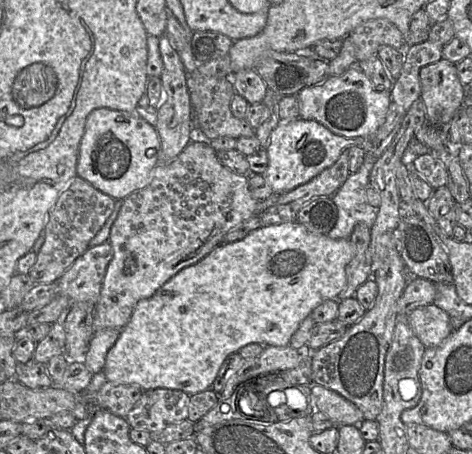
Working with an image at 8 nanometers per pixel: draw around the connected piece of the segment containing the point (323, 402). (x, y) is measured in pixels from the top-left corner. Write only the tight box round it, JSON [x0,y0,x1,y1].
[310,383,364,425]

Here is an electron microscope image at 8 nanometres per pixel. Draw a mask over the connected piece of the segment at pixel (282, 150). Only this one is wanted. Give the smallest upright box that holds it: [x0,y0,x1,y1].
[262,120,371,193]

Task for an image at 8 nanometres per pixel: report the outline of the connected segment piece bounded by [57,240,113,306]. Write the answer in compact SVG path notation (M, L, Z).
M108 241L89 247L57 281L59 295L70 301L70 306L79 302L97 304L108 264L113 257Z

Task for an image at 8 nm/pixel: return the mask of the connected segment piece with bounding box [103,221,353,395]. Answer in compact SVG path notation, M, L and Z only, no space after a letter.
M298 221L260 227L248 233L239 241L220 244L199 262L179 271L162 285L153 296L142 299L137 303L129 322L121 329L118 339L106 355L104 375L107 381L138 386L143 391L168 388L182 390L192 395L207 390L212 387L225 358L232 353L236 353L242 347L250 343L278 347L289 345L290 339L300 323L319 304L329 299L337 299L346 285L346 268L352 257L353 247L350 239L332 239L328 235L313 233Z

